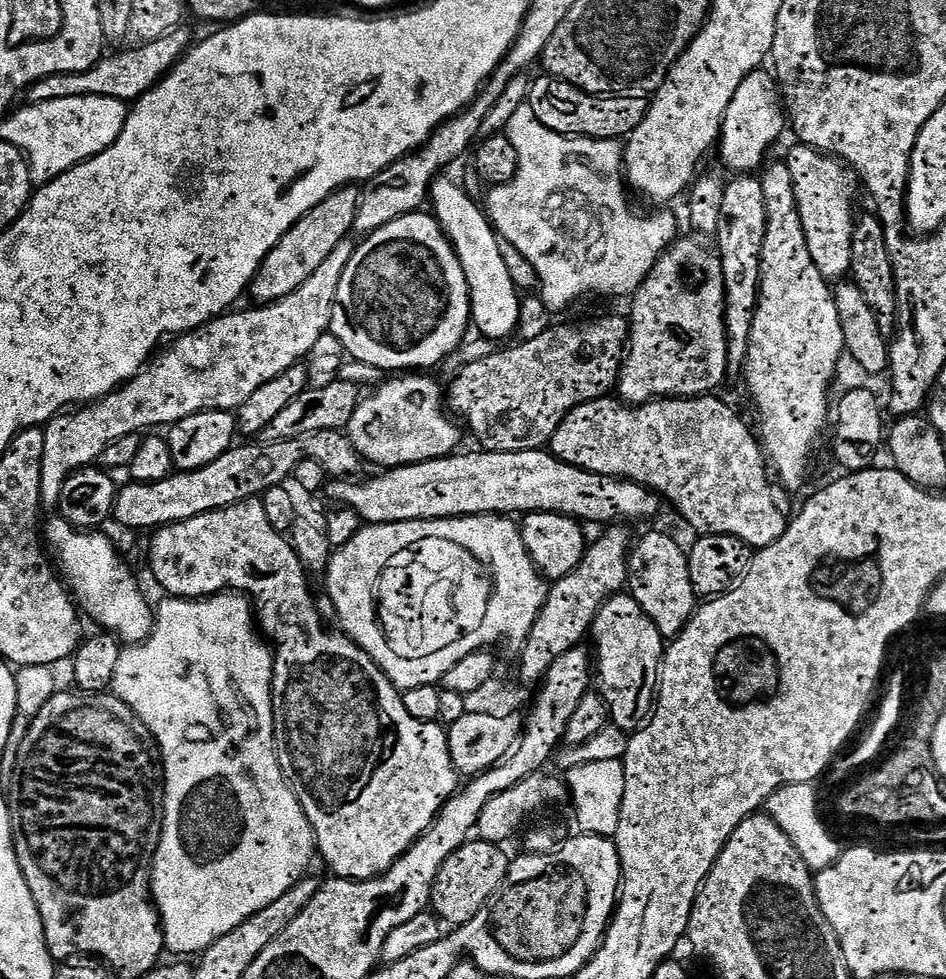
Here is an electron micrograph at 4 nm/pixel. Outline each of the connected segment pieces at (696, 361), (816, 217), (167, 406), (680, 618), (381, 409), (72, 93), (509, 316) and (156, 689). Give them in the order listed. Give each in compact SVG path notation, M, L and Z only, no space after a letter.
M698 234L691 235L679 237L660 256L639 290L633 293L630 302L632 314L628 316L628 351L617 385L619 397L633 406L656 399L711 395L730 371L725 284L720 256L709 239Z
M796 146L786 156L786 163L788 168L796 168L793 186L808 247L816 244L816 240L820 240L820 248L828 248L828 244L832 244L832 248L840 248L840 244L852 245L858 219L854 206L860 191L856 173L849 170L843 160L807 146Z
M351 239L343 240L338 246L334 246L334 254L330 254L330 258L326 258L326 262L322 262L322 266L318 266L318 270L314 274L310 274L310 278L306 278L306 282L302 282L302 286L298 286L298 290L294 290L294 294L290 294L284 300L279 300L277 304L265 304L263 306L252 306L249 312L229 311L223 316L217 316L215 320L197 328L195 332L185 332L183 336L177 336L165 347L145 367L143 372L139 372L133 380L129 380L127 384L116 388L108 396L103 396L100 400L94 400L91 404L77 407L75 410L65 410L58 416L52 417L47 424L43 425L44 445L42 446L42 482L40 483L40 503L45 509L55 509L60 503L60 495L62 494L62 486L66 486L66 478L72 473L77 472L80 468L93 467L99 461L100 455L106 450L106 446L110 446L110 442L118 442L118 438L126 438L143 433L145 430L156 430L159 424L163 426L171 426L177 424L182 418L190 418L199 412L209 412L215 408L221 410L236 410L242 402L246 402L246 398L250 398L250 394L254 394L254 390L258 390L258 386L266 386L266 382L270 382L270 378L278 378L278 374L282 374L286 370L290 370L294 365L301 363L311 353L312 348L331 329L332 311L334 310L334 302L338 294L338 282L342 282L342 274L346 270L346 266L350 262L350 258L356 252L356 244Z
M652 532L631 549L628 561L630 595L646 610L665 638L675 638L692 621L698 607L698 597L690 582L690 570L685 549L679 548L668 536Z
M400 374L385 379L388 381L373 396L365 395L357 404L352 417L346 421L346 431L361 461L368 463L369 460L381 464L381 469L391 470L403 464L421 464L424 460L450 456L461 447L460 432L446 411L442 384L440 388L439 382L428 376L431 375Z
M181 26L176 31L166 34L157 40L141 43L140 48L132 48L129 52L120 52L117 56L105 55L93 68L74 74L58 74L45 80L40 80L27 89L27 103L38 104L50 102L52 99L82 98L86 95L98 95L103 98L114 98L125 102L135 102L142 99L150 89L181 59L194 44L194 38L187 32L187 27Z
M444 178L437 179L431 187L430 208L462 262L468 292L472 296L471 323L475 331L477 328L488 340L506 339L520 324L520 296L516 293L516 280L508 269L505 249L492 221L481 205L479 208L458 185Z
M221 594L218 596L205 596L198 600L164 598L164 601L160 604L160 608L158 604L158 607L155 609L151 634L141 644L125 647L118 658L118 667L114 669L111 691L119 700L126 702L126 706L130 706L130 710L134 710L136 717L148 727L150 734L156 739L156 745L160 748L160 758L164 762L164 825L162 826L162 834L160 835L160 844L156 847L156 857L152 860L152 899L162 917L163 923L166 925L164 929L165 949L169 953L181 952L184 955L181 957L184 958L188 958L191 952L196 952L195 954L203 953L204 949L209 948L218 938L230 934L230 930L234 930L234 926L246 922L246 918L258 914L258 910L262 910L266 906L273 904L278 898L282 898L282 894L286 894L290 890L290 886L294 886L299 880L305 879L307 872L304 871L307 870L312 856L314 860L314 857L317 855L316 834L312 831L312 823L306 818L306 814L300 805L300 800L292 790L292 785L285 780L284 771L280 768L280 763L276 757L276 723L274 722L274 710L272 709L273 655L273 649L262 639L261 633L254 623L254 609L247 596L243 594Z

